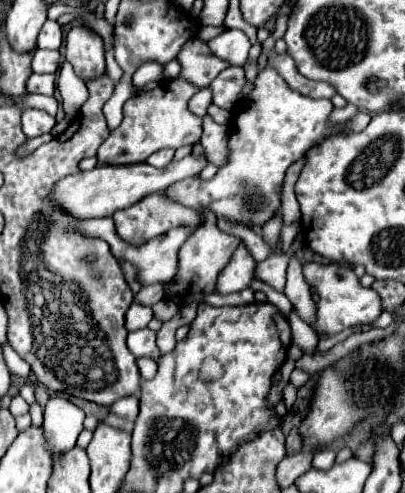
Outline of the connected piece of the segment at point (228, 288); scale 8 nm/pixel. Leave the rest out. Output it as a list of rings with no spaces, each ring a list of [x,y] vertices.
[[[244,244],[238,246],[234,252],[230,264],[222,270],[220,280],[216,280],[216,294],[232,294],[248,288],[248,284],[254,280],[254,258],[244,248]]]

